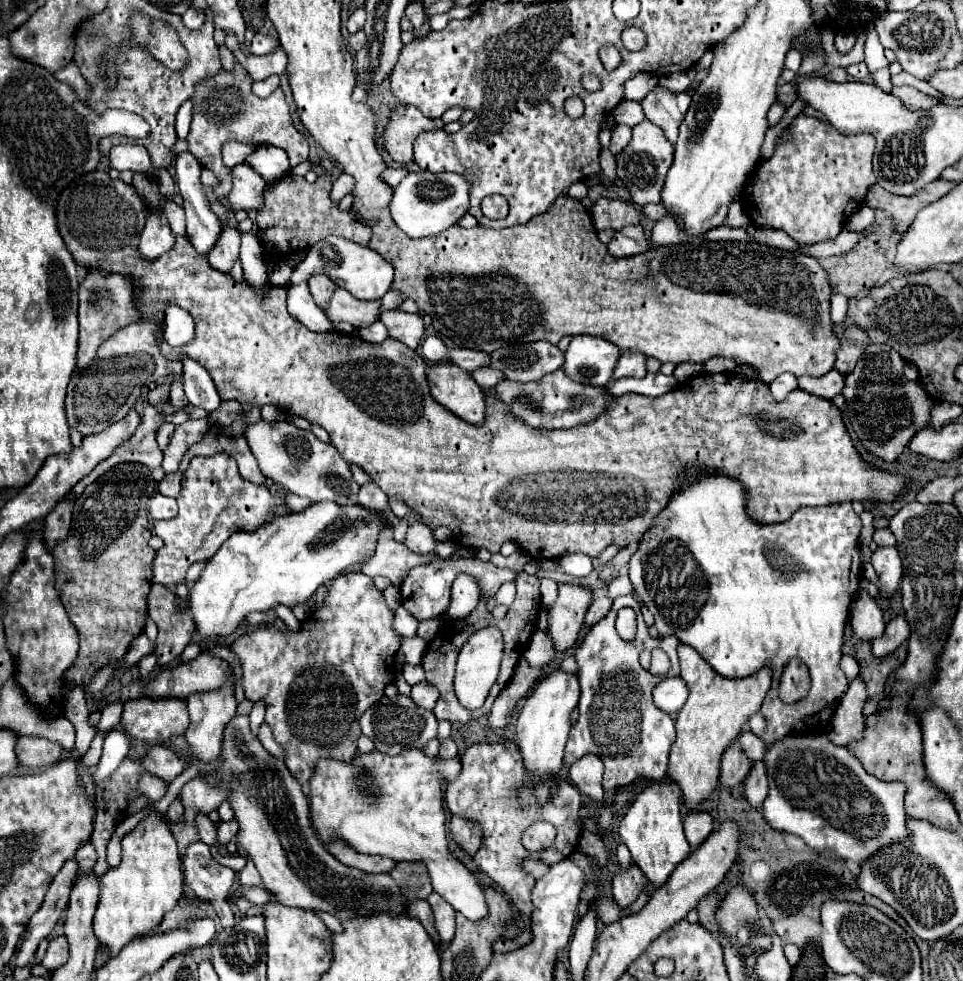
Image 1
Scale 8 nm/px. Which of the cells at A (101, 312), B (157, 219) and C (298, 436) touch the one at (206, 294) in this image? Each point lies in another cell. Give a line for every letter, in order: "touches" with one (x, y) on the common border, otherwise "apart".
A: touches (114, 273)
B: touches (141, 252)
C: touches (340, 453)

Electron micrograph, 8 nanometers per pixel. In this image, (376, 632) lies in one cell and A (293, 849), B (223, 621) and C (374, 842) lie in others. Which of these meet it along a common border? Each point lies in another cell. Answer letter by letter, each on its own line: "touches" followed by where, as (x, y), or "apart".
A: touches (292, 774)
B: touches (333, 580)
C: touches (333, 759)

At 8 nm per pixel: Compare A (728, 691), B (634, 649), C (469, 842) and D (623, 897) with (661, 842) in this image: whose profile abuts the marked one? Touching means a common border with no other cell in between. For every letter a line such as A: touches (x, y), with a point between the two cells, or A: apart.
A: touches (680, 791)
B: touches (659, 781)
C: apart
D: touches (641, 872)

